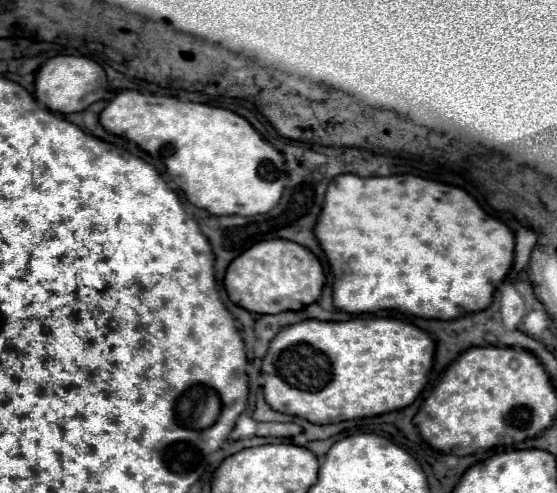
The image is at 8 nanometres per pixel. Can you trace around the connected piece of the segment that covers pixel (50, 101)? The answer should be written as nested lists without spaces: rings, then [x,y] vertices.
[[[58,55],[46,61],[38,75],[36,75],[36,99],[46,105],[50,111],[60,115],[70,115],[84,111],[92,103],[100,101],[108,89],[104,69],[88,59],[88,57],[74,57],[74,55]]]

